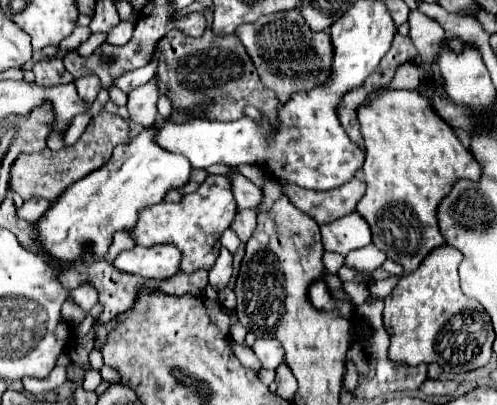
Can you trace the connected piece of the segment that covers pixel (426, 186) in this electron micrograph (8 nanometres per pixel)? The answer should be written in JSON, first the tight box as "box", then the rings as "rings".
{"box":[355,90,481,276],"rings":[[[391,90],[377,96],[375,100],[365,100],[365,104],[359,108],[359,122],[367,146],[367,158],[361,168],[367,190],[355,210],[363,216],[363,220],[367,220],[373,234],[373,244],[383,250],[387,258],[401,264],[405,276],[413,272],[431,250],[447,244],[439,232],[435,208],[439,208],[439,200],[451,192],[455,180],[479,180],[481,166],[473,154],[463,148],[451,126],[435,116],[429,100],[417,90]]]}

